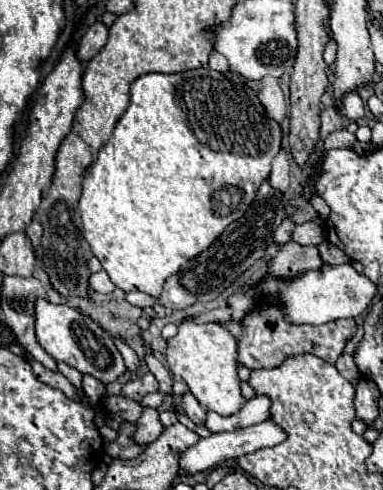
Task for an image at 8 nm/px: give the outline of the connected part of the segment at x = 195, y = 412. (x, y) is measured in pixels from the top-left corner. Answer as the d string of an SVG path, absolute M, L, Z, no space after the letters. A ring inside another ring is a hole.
M187 392L187 394L181 398L181 410L183 410L197 426L205 426L207 412L205 412L205 408L195 400L195 396L193 396L191 392Z

